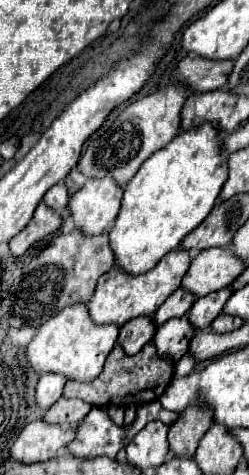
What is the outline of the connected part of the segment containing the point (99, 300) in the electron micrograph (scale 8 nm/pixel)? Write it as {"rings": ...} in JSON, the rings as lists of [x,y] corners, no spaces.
{"rings":[[[172,250],[166,254],[148,274],[140,276],[126,276],[118,266],[112,266],[96,284],[92,300],[88,302],[88,312],[94,324],[116,324],[124,326],[128,320],[138,316],[152,316],[160,304],[180,286],[182,276],[190,266],[190,256],[186,250]]]}

